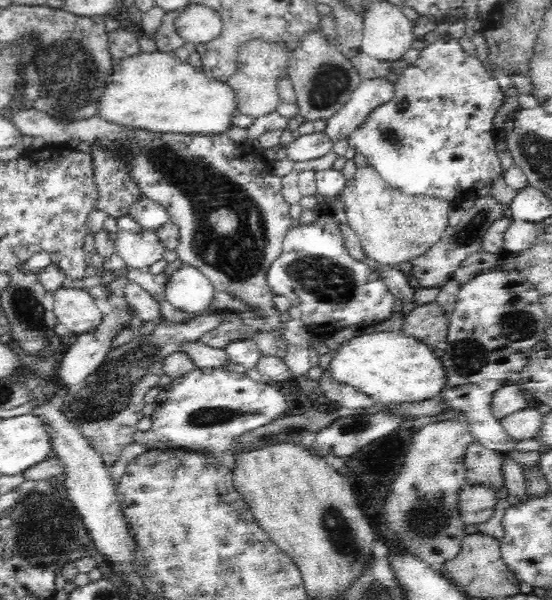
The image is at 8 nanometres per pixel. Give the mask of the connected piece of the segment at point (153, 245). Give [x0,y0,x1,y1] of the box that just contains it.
[114,230,166,269]

